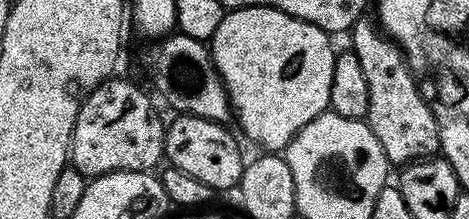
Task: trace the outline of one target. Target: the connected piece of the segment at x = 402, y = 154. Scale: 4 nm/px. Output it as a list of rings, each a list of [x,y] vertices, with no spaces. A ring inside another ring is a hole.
[[[361,18],[350,29],[350,50],[358,58],[358,66],[362,66],[362,74],[366,74],[366,90],[370,90],[366,122],[393,165],[407,166],[417,160],[435,157],[440,152],[436,113],[420,93],[418,81],[398,45],[369,20]]]

